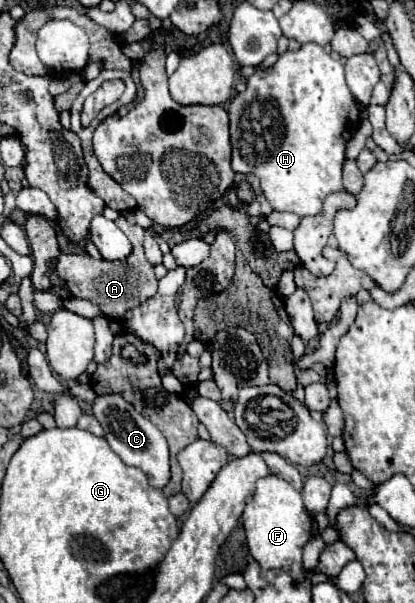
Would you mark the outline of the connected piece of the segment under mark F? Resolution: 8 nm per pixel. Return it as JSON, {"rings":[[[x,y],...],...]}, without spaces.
{"rings":[[[267,475],[257,481],[257,491],[243,511],[243,525],[247,533],[247,547],[263,571],[285,569],[295,583],[305,579],[301,553],[307,541],[313,537],[313,517],[303,507],[303,497],[291,483],[277,475]]]}

